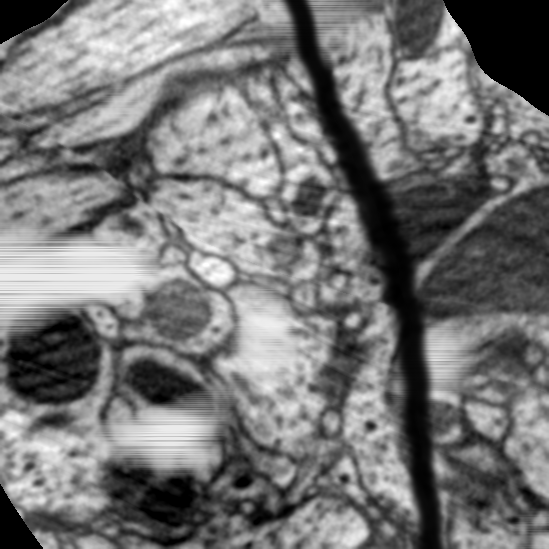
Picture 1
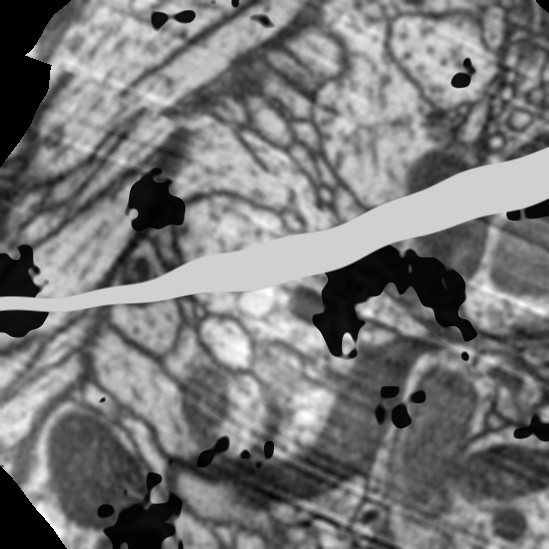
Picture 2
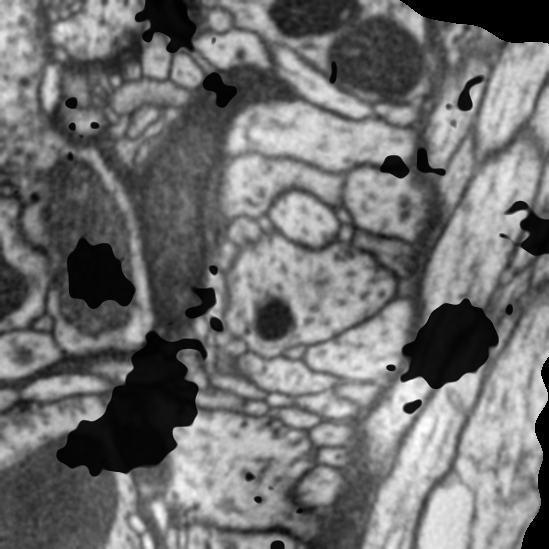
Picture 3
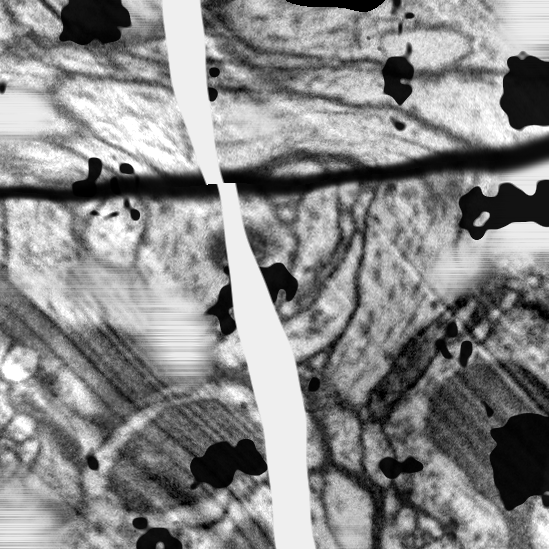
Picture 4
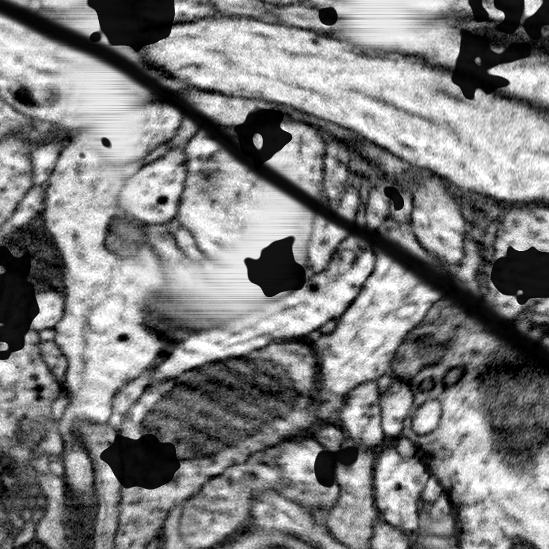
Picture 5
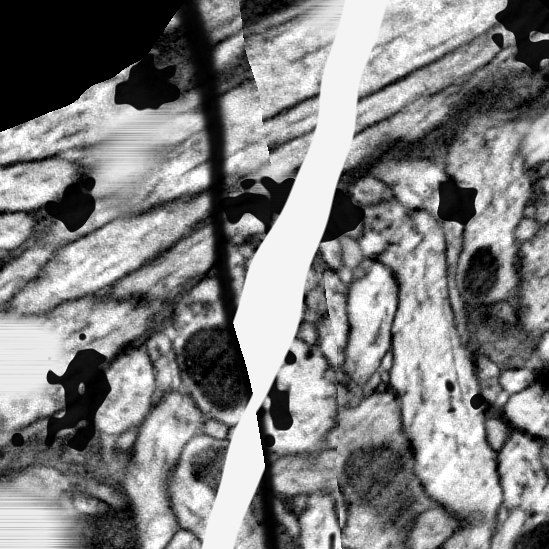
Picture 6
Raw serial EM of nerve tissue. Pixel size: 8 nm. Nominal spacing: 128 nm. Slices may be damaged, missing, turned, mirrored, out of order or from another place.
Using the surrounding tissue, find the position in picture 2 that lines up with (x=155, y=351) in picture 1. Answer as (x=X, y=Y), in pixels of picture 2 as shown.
(x=190, y=462)

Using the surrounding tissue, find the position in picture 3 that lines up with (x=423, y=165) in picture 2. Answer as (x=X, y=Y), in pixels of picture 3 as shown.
(x=185, y=475)

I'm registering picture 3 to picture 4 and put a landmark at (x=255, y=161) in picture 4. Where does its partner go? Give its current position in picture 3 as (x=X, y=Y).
(x=408, y=335)

